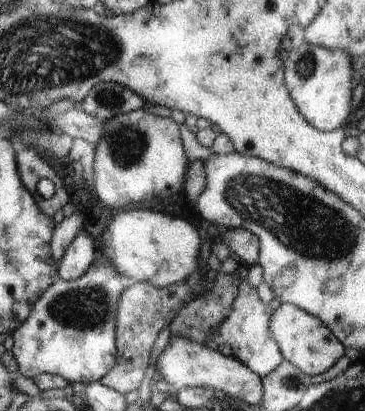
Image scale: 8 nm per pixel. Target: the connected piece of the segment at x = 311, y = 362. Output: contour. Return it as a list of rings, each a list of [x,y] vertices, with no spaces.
[[[280,303],[272,311],[268,323],[268,334],[277,344],[283,360],[287,360],[302,374],[314,376],[328,370],[338,358],[344,355],[344,347],[341,342],[316,318],[297,306]]]

